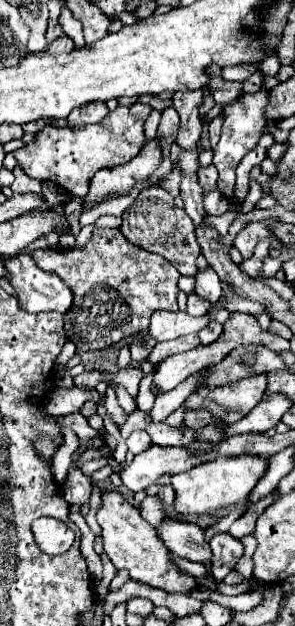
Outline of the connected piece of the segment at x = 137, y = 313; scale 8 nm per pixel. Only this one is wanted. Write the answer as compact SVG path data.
M94 227L92 237L86 241L82 249L56 249L56 251L32 251L32 259L44 271L56 273L74 293L74 307L64 313L64 329L68 339L74 341L78 351L98 351L106 349L108 345L118 343L120 339L134 337L148 329L150 317L158 309L178 311L176 295L178 295L178 277L180 273L160 255L144 251L134 243L128 243L120 229L100 229Z

